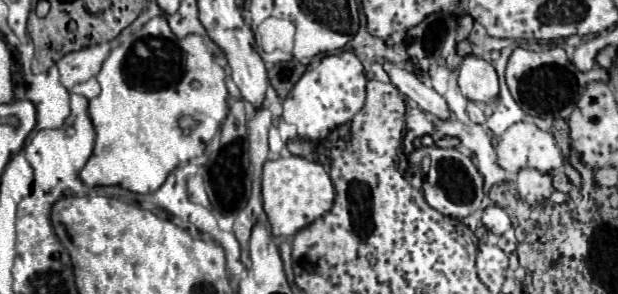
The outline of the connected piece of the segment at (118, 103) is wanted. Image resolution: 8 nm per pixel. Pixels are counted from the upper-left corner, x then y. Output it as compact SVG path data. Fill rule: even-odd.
M151 18L139 32L113 48L109 58L103 62L101 72L97 74L97 82L101 86L101 94L89 102L89 114L97 138L93 154L81 170L81 180L87 186L115 184L137 194L155 192L179 164L185 164L191 158L203 154L207 142L211 142L229 110L229 92L225 86L223 68L215 64L201 36L189 34L185 38L177 38L171 34L165 18ZM183 116L191 116L197 122L191 134L185 134L179 126Z

